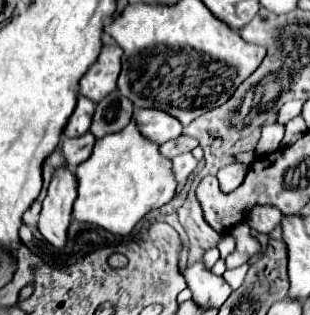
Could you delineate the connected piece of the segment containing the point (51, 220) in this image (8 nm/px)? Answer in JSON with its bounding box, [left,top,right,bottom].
[39,168,77,248]

